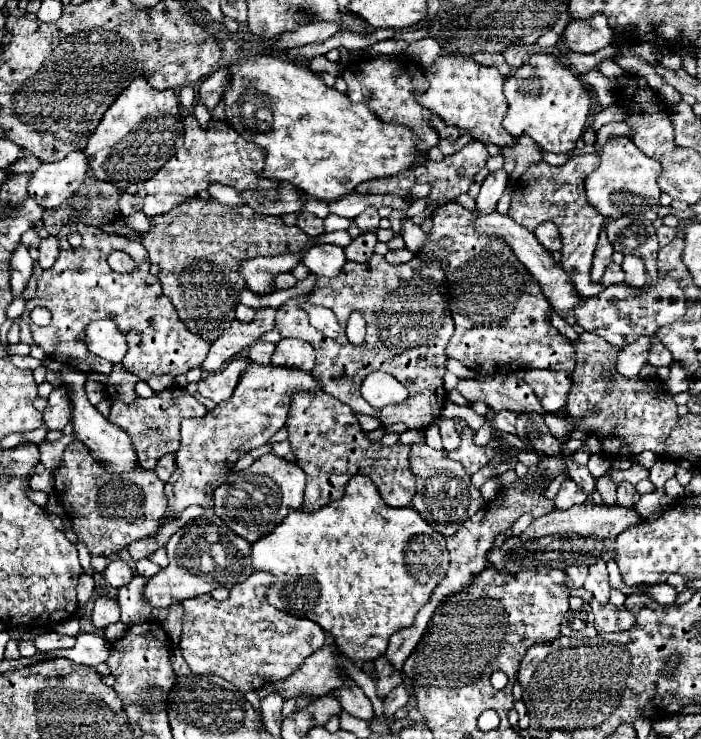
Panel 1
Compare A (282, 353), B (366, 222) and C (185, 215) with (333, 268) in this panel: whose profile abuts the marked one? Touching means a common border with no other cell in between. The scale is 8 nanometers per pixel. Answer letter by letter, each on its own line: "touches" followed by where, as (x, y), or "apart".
A: apart
B: apart
C: touches (330, 243)

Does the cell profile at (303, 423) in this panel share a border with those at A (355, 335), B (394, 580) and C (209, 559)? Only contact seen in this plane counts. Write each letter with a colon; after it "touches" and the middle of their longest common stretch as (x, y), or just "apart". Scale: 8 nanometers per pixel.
A: apart
B: touches (344, 494)
C: apart

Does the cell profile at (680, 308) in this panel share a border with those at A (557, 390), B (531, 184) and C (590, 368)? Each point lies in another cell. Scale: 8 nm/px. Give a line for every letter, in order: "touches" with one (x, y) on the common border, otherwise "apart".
A: apart
B: touches (595, 295)
C: touches (603, 338)

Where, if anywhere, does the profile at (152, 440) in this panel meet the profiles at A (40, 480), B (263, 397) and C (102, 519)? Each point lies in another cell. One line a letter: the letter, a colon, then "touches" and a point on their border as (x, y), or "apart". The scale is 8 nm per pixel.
A: apart
B: touches (179, 428)
C: touches (146, 469)

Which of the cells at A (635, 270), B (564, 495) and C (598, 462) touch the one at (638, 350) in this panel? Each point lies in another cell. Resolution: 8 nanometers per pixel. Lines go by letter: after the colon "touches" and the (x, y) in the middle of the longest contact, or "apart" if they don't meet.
A: apart
B: apart
C: apart

